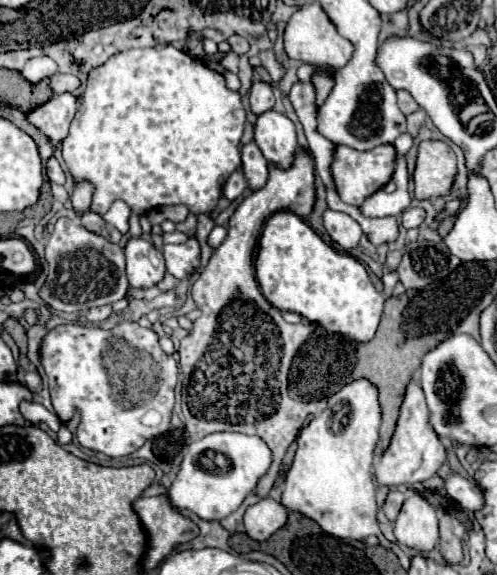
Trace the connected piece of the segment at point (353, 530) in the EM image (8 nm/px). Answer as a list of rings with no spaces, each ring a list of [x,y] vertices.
[[[355,380],[347,386],[343,386],[337,394],[329,398],[327,408],[321,412],[321,416],[315,416],[307,426],[301,428],[297,438],[297,452],[295,460],[285,476],[283,484],[283,500],[285,508],[297,510],[303,516],[313,518],[323,532],[343,540],[363,540],[365,536],[379,536],[379,524],[377,524],[377,502],[375,502],[375,484],[371,476],[371,462],[373,462],[373,450],[379,440],[379,424],[381,424],[381,406],[377,398],[377,388],[369,380]]]

